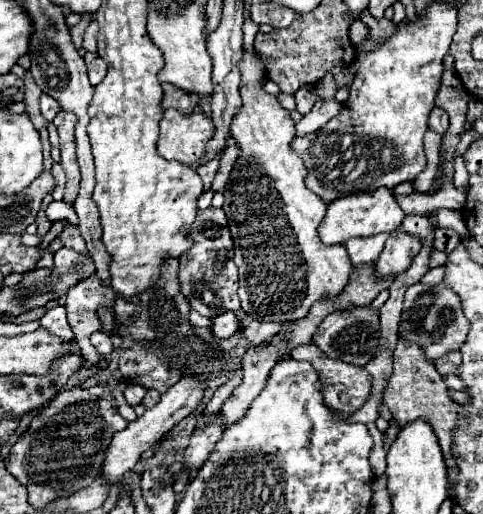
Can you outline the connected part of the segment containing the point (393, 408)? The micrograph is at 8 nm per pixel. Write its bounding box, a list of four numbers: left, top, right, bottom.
[383,341,461,479]

